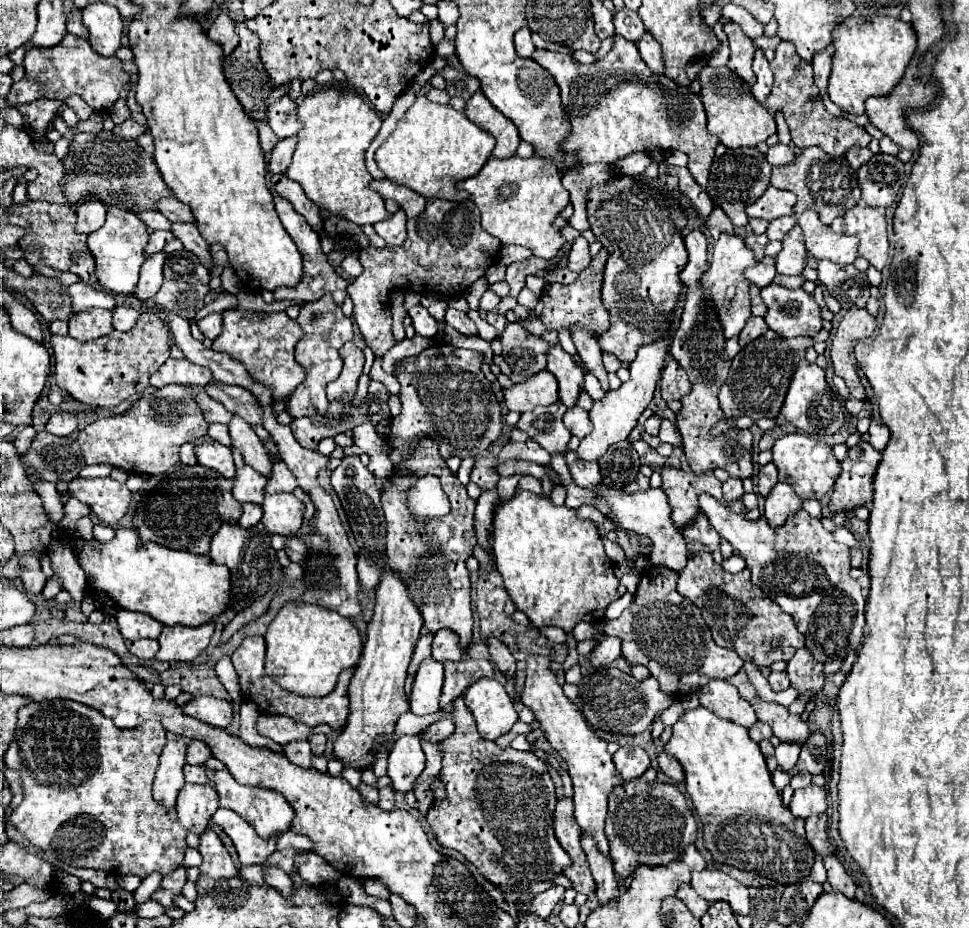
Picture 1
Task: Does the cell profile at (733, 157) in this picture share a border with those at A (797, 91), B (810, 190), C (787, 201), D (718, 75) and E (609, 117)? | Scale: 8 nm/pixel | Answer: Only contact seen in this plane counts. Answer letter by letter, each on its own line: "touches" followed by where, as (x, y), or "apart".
A: apart
B: touches (771, 176)
C: touches (753, 202)
D: touches (742, 146)
E: touches (709, 172)

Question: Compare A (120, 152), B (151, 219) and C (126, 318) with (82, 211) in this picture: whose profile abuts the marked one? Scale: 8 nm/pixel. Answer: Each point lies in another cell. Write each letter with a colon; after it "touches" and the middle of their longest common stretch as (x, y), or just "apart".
A: touches (91, 198)
B: apart
C: apart

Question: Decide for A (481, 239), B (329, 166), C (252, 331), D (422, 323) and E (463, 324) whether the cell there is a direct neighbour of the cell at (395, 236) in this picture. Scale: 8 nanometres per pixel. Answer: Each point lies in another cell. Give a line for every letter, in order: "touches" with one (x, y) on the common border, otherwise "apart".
A: touches (404, 239)
B: touches (381, 220)
C: apart
D: apart
E: apart

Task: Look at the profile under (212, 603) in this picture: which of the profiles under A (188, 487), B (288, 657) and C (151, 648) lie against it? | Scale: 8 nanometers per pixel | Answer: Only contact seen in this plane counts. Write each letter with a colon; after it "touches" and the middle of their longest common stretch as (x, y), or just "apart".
A: touches (165, 546)
B: apart
C: apart

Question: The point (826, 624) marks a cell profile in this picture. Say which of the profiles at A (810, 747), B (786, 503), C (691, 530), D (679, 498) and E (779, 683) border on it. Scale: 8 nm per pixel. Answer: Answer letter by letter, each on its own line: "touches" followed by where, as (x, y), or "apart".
A: apart
B: touches (783, 522)
C: touches (711, 524)
D: touches (708, 494)
E: apart

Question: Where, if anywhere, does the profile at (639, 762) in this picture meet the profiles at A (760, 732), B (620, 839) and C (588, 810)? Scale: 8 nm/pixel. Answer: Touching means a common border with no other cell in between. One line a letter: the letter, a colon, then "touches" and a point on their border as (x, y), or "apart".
A: apart
B: touches (633, 778)
C: touches (616, 768)

